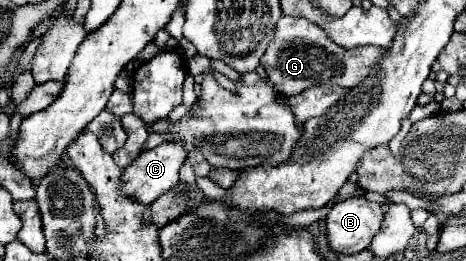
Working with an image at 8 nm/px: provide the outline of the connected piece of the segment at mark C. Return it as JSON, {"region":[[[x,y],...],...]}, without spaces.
{"region":[[[166,141],[154,149],[144,149],[122,173],[122,193],[132,195],[140,203],[154,203],[162,193],[178,183],[178,171],[186,161],[184,141]]]}

